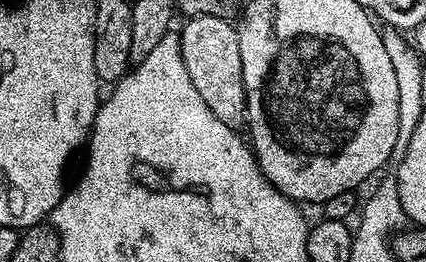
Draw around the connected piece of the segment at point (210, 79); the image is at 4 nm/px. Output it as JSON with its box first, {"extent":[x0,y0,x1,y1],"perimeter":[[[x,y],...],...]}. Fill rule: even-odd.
{"extent":[180,16,246,130],"perimeter":[[[191,16],[187,24],[180,28],[180,50],[184,54],[184,67],[188,70],[188,78],[192,78],[192,86],[200,93],[200,98],[224,122],[224,126],[235,130],[241,129],[246,122],[246,95],[244,94],[244,66],[240,62],[240,38],[238,29],[231,21],[215,16]]]}

